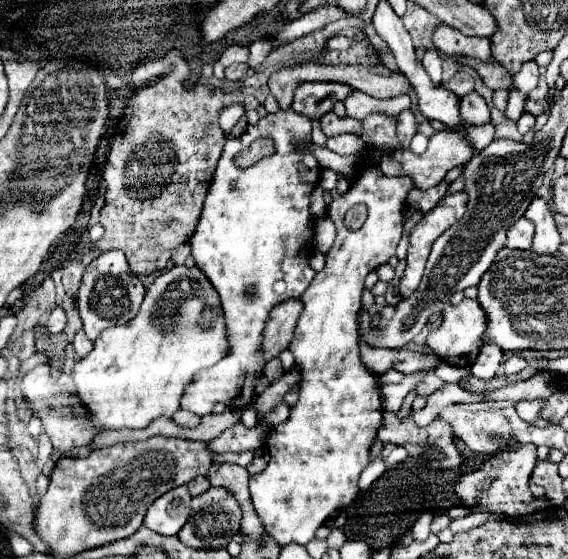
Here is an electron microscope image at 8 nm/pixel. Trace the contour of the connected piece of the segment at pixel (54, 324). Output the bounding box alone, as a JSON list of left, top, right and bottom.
[45,305,67,333]

